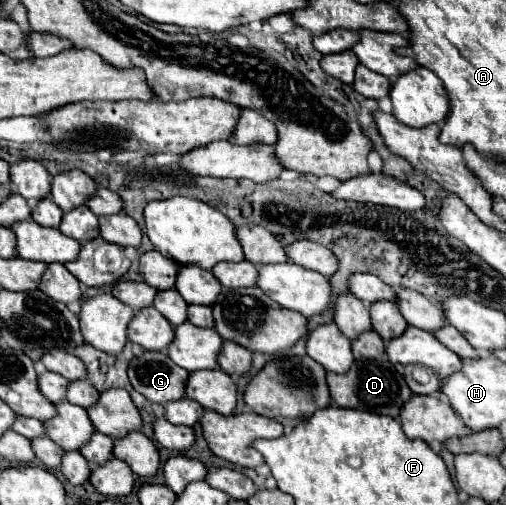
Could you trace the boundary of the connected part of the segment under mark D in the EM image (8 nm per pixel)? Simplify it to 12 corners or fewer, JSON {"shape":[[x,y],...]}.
{"shape":[[387,358],[327,374],[335,406],[399,418],[411,400]]}

